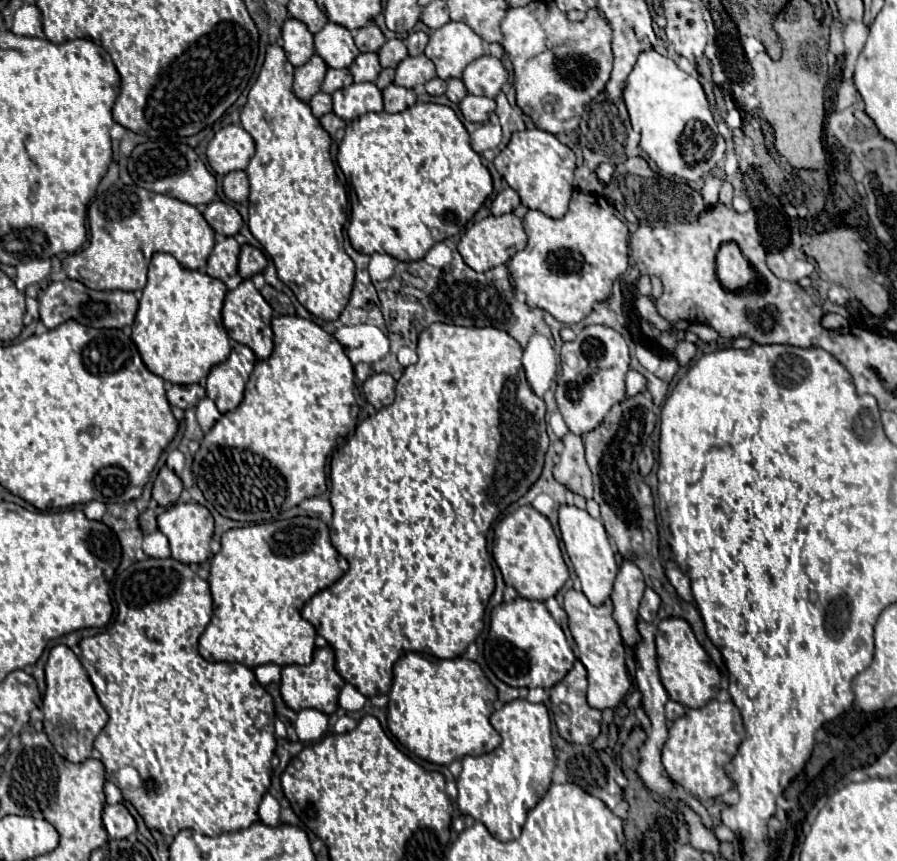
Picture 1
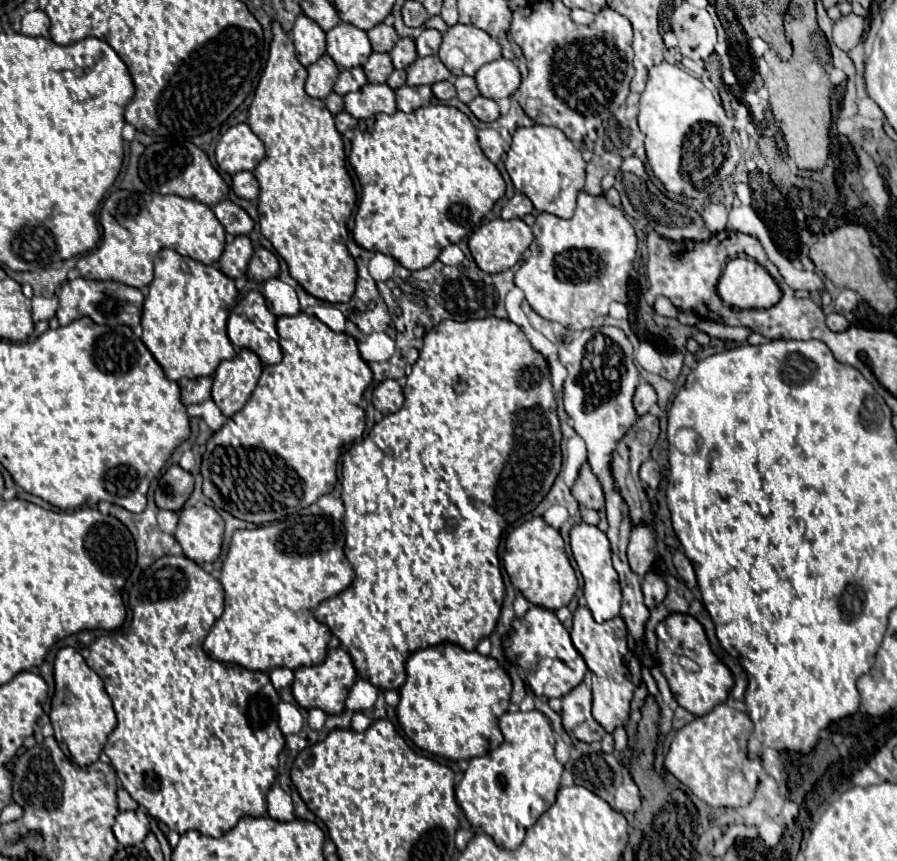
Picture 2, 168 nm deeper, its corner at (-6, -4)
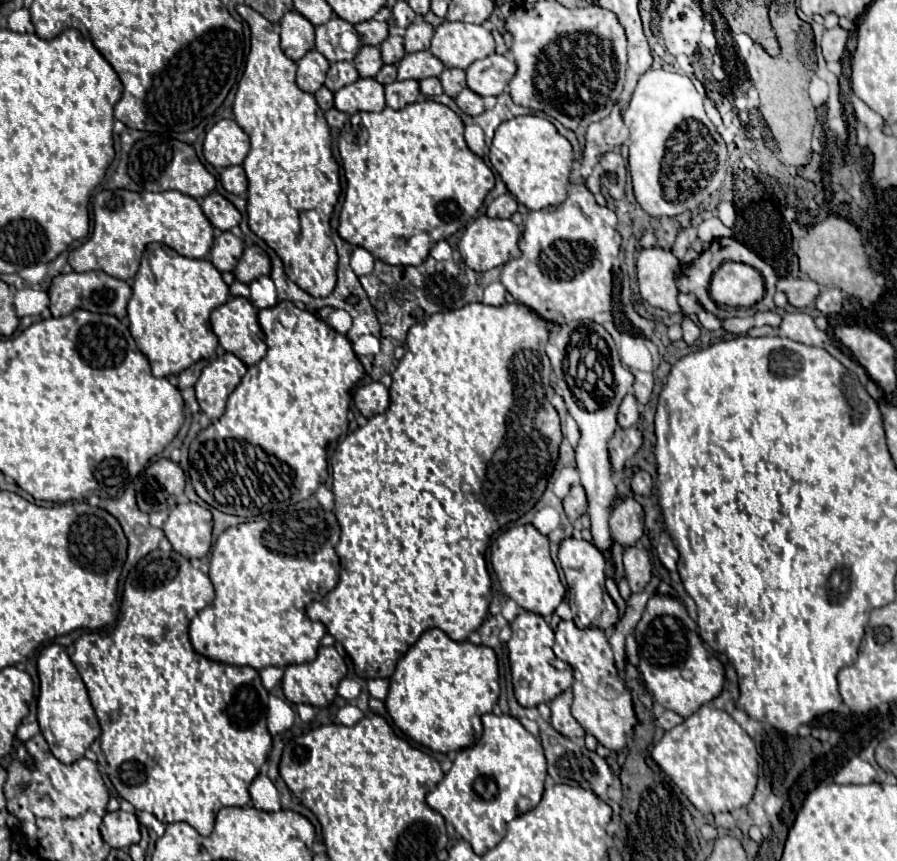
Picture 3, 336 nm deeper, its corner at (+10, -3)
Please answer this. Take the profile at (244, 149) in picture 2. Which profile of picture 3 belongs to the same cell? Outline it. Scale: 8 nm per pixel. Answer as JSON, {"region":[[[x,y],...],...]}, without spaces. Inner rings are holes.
{"region":[[[234,120],[216,122],[204,138],[204,158],[214,168],[242,164],[248,150],[250,138]]]}

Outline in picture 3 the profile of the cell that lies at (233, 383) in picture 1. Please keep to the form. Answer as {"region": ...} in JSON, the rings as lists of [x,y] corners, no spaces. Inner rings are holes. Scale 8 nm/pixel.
{"region":[[[226,352],[214,358],[200,374],[196,382],[196,400],[202,412],[210,418],[220,418],[226,410],[226,400],[232,390],[240,384],[240,380],[247,372],[242,360],[234,354]]]}

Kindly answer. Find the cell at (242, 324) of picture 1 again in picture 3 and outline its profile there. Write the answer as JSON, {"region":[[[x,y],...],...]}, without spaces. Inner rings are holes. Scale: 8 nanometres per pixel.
{"region":[[[240,296],[230,298],[210,314],[210,326],[220,346],[236,354],[246,366],[258,364],[266,356],[264,332],[258,324],[258,310]]]}

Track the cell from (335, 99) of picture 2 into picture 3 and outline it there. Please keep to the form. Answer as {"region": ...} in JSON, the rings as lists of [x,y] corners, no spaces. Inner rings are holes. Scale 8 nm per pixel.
{"region":[[[322,86],[314,96],[316,96],[316,102],[318,102],[318,106],[320,106],[322,110],[334,108],[334,92],[330,92],[326,86]]]}

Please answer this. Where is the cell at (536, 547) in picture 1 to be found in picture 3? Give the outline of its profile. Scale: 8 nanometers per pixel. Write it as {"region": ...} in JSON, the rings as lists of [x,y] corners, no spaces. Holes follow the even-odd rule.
{"region":[[[532,524],[512,526],[494,540],[492,568],[500,580],[504,594],[524,610],[532,610],[540,616],[550,616],[564,600],[566,588],[560,584],[556,566],[550,558],[548,538],[540,534]]]}

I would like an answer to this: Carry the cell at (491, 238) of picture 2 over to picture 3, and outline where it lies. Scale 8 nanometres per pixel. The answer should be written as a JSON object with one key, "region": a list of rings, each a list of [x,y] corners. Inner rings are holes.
{"region":[[[480,216],[466,228],[458,250],[472,270],[486,272],[520,258],[520,234],[520,228],[512,220]]]}

